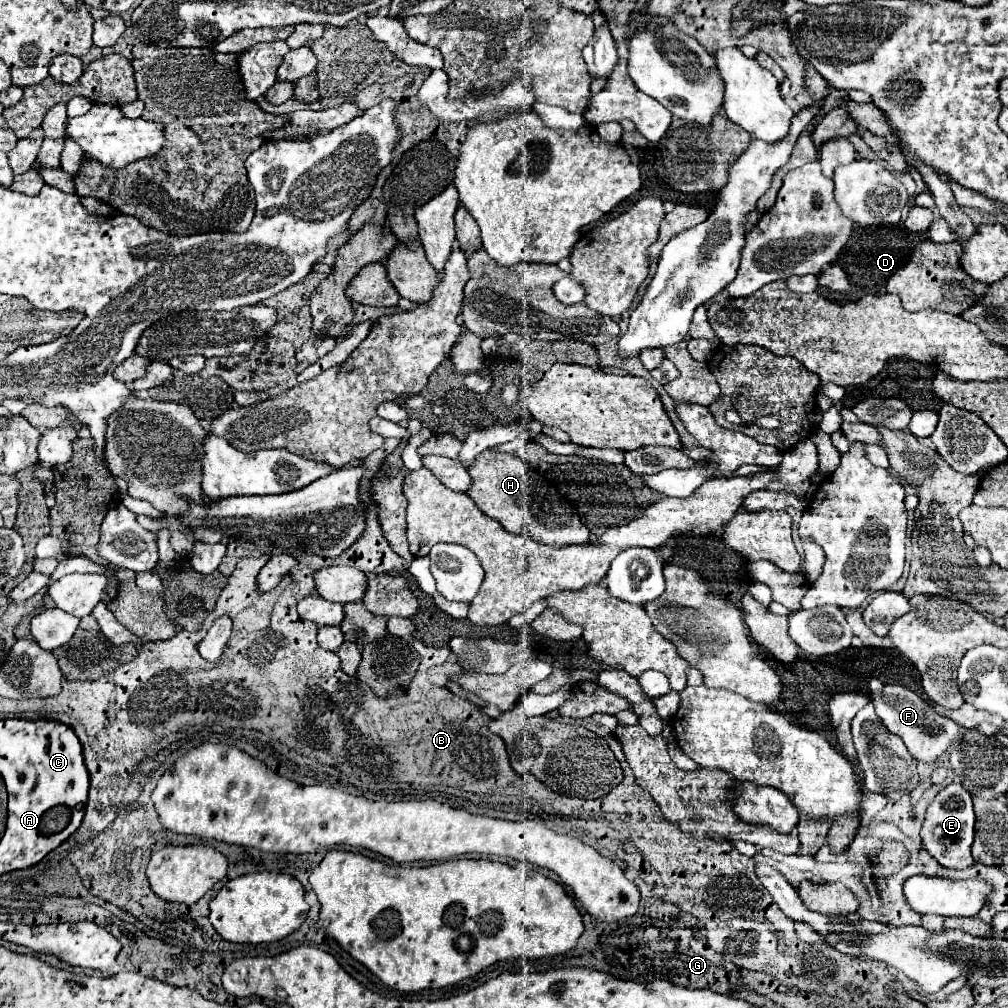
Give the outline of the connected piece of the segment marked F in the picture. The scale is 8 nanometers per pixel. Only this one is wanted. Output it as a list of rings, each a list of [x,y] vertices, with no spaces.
[[[883,683],[881,691],[871,693],[871,703],[875,707],[877,717],[881,719],[881,723],[885,725],[885,729],[897,737],[903,739],[903,743],[907,745],[909,753],[927,765],[933,765],[939,755],[957,739],[961,739],[961,735],[967,731],[965,727],[959,727],[955,721],[951,721],[949,717],[943,717],[939,713],[935,713],[933,705],[929,705],[927,701],[923,701],[917,693],[913,693],[909,687],[899,685],[899,683]]]

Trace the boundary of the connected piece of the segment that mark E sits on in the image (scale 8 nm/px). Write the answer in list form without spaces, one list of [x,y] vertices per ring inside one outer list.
[[[949,783],[943,787],[935,799],[927,807],[927,815],[921,829],[921,839],[927,849],[927,853],[937,859],[947,869],[965,869],[975,863],[971,855],[971,843],[973,843],[973,803],[969,791],[961,783]]]

